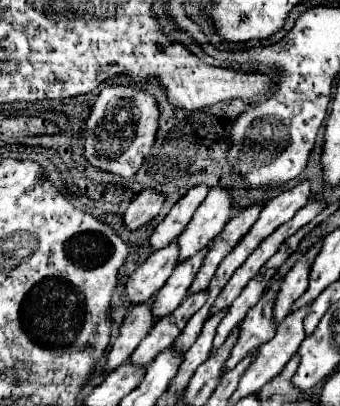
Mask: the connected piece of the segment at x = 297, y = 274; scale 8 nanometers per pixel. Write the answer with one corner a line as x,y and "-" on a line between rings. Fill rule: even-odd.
321,242
313,244
313,248
307,254
303,254
297,260
297,264
287,272
287,276
283,278
283,284
281,284
277,302
275,302
275,310
273,310
277,322
281,322
289,314
293,302
307,290
309,272
311,272
311,266
313,266
315,256
319,254
319,250
321,250

